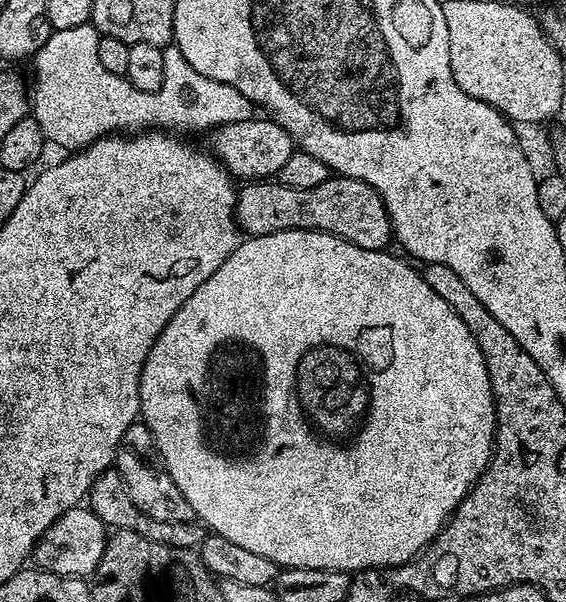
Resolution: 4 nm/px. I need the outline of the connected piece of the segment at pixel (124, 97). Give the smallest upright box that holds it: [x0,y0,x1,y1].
[30,23,254,151]

